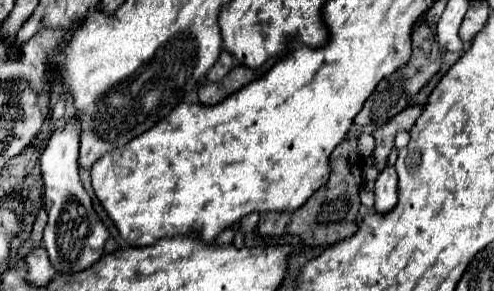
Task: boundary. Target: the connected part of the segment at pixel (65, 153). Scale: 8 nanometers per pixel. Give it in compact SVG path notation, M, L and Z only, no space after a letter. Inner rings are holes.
M69 123L65 125L61 131L55 131L39 159L41 163L41 177L43 177L43 191L45 191L45 201L51 203L49 207L49 221L47 227L43 231L43 247L49 253L49 259L53 263L53 267L61 273L75 273L75 271L83 271L87 269L91 263L99 261L99 257L103 255L103 245L109 239L109 231L105 229L105 225L101 223L101 219L97 217L97 213L91 207L91 199L87 195L87 191L83 189L83 183L79 179L79 123Z

